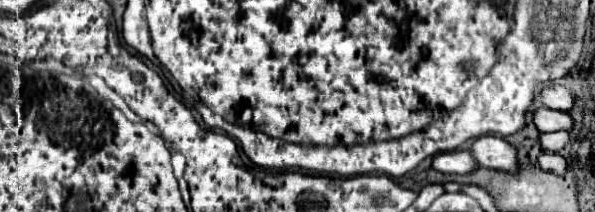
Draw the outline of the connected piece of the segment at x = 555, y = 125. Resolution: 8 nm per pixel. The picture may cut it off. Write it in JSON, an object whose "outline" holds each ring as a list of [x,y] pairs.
{"outline":[[[540,107],[534,113],[534,123],[542,133],[550,133],[550,131],[572,131],[574,121],[568,113],[564,111],[554,111],[548,107]]]}

